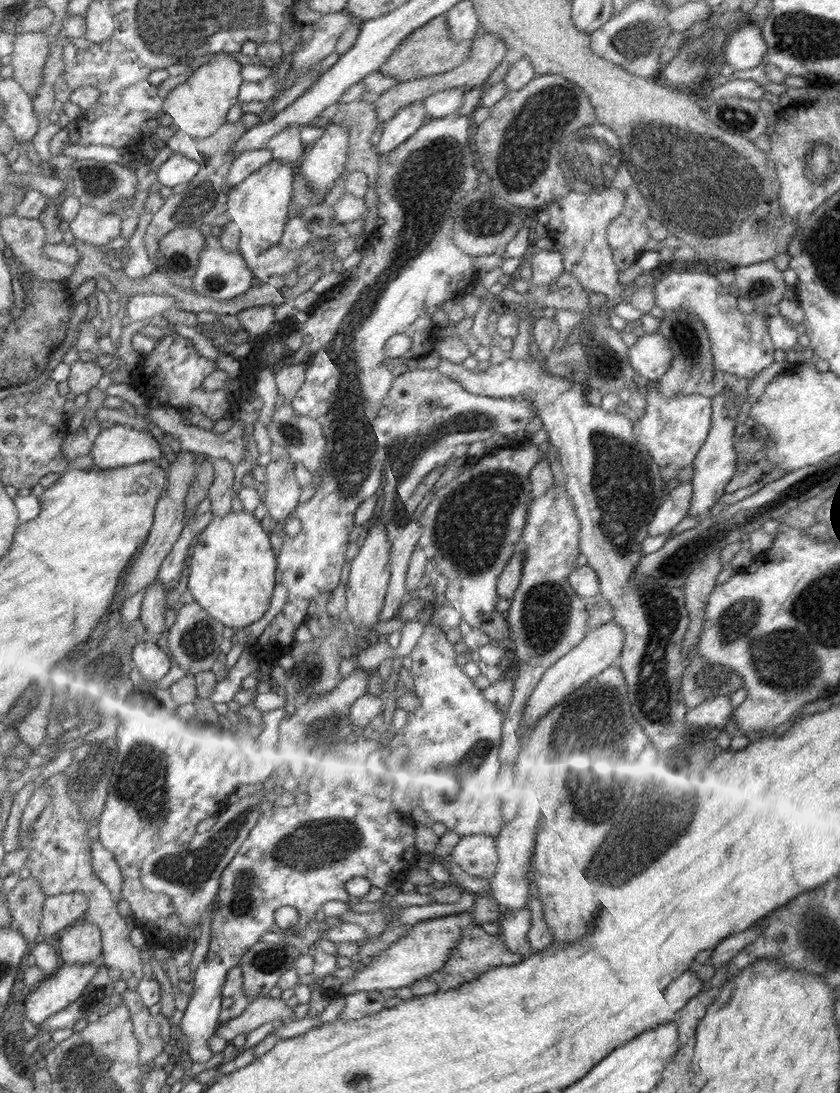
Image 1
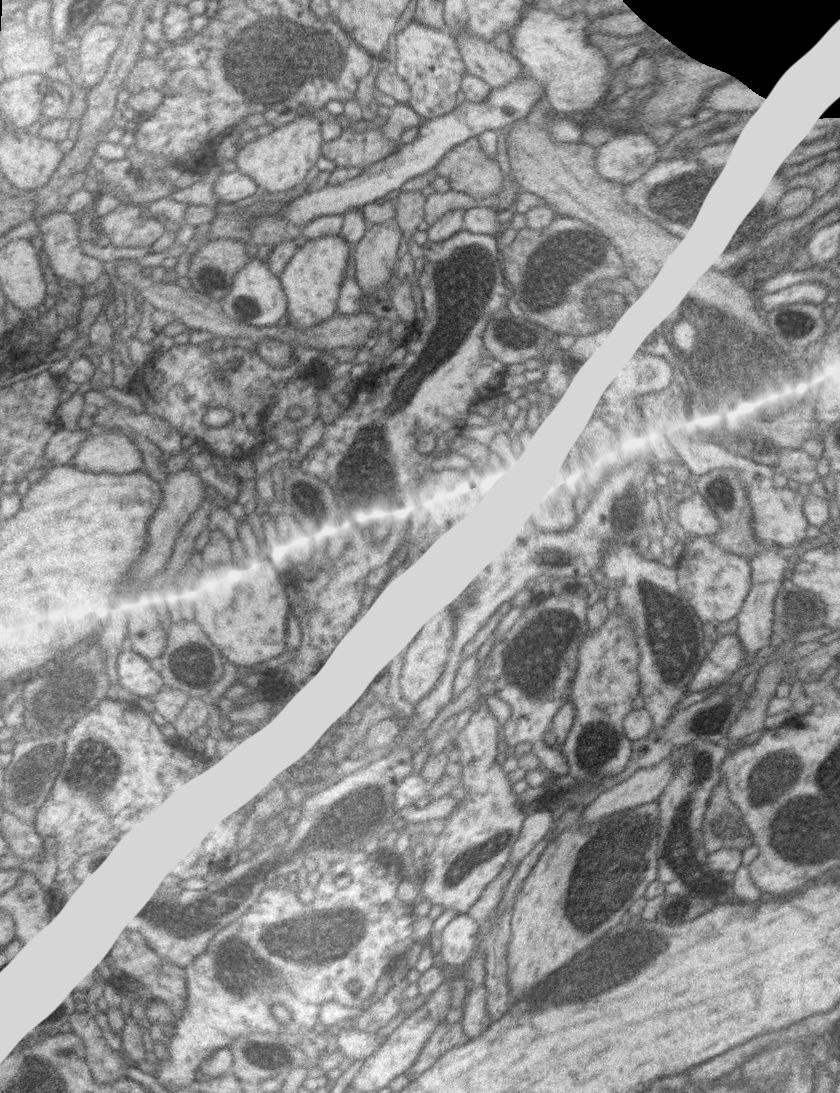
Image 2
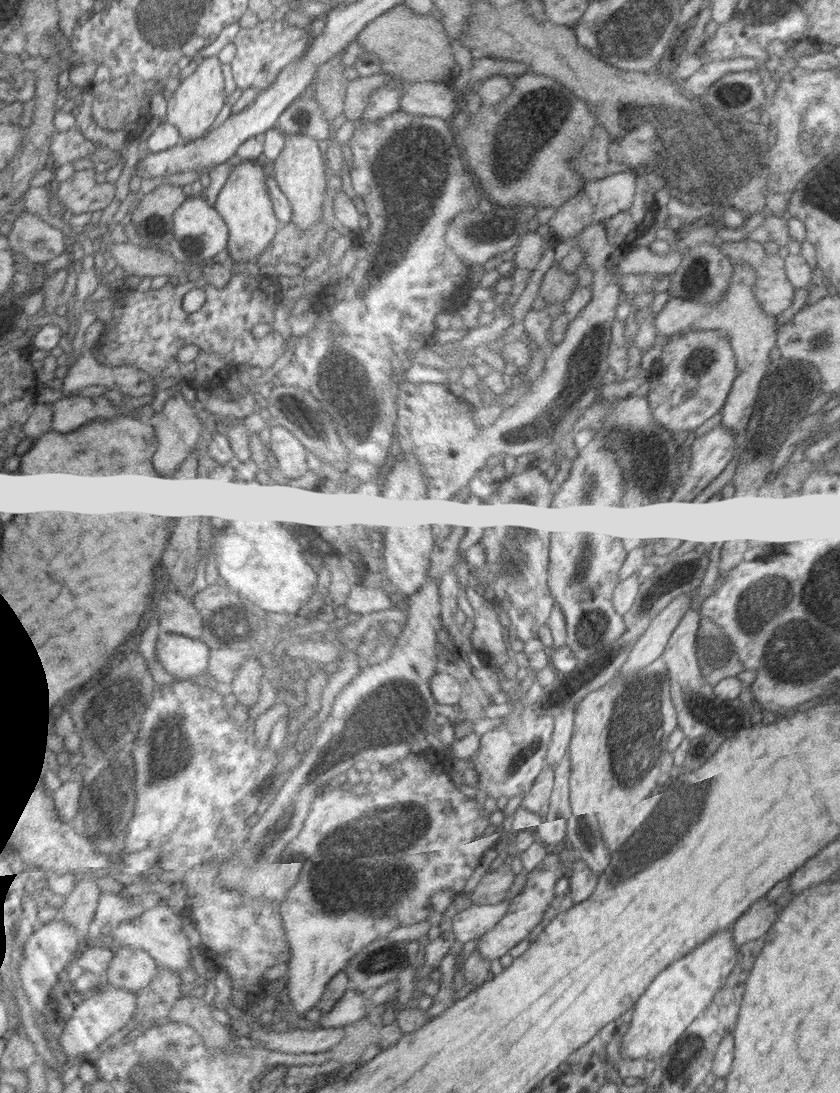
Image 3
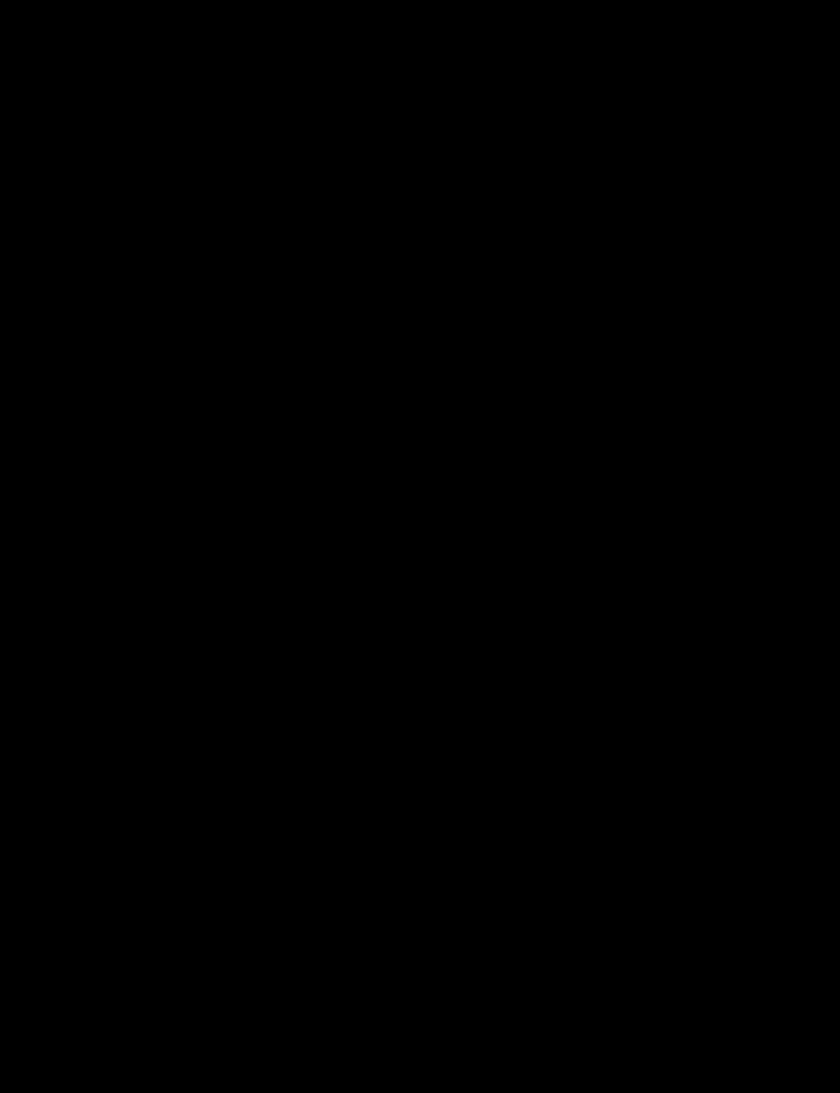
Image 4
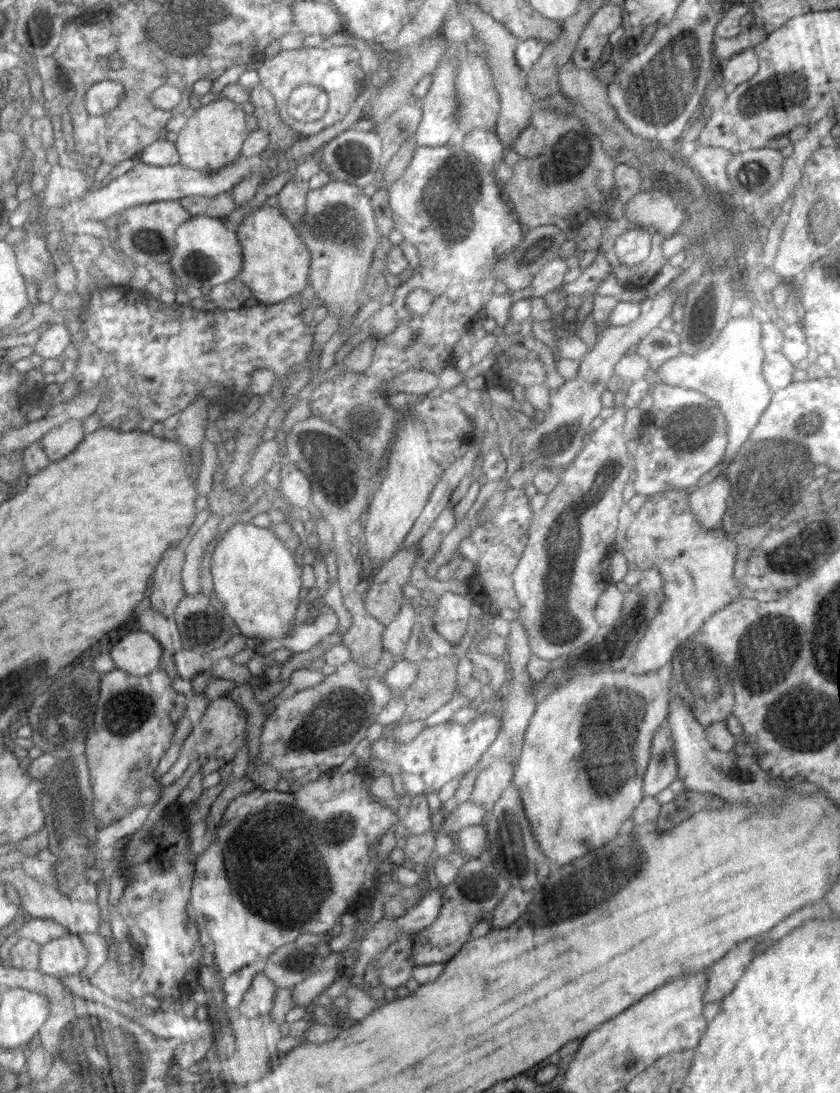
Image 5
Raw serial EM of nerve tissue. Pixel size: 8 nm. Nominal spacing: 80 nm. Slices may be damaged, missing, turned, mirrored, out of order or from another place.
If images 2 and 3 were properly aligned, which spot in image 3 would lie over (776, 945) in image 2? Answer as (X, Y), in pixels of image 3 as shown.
(827, 753)

